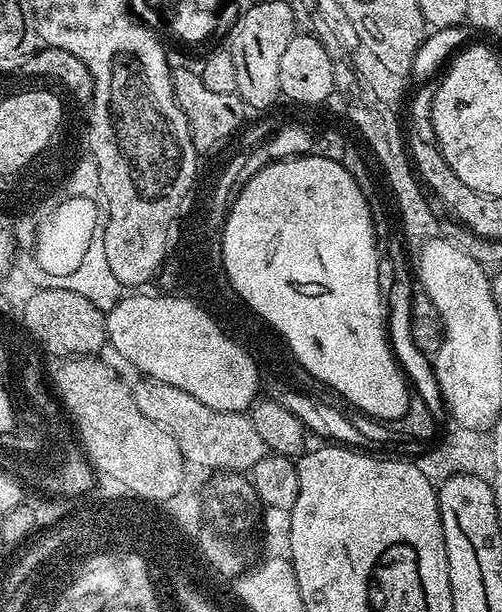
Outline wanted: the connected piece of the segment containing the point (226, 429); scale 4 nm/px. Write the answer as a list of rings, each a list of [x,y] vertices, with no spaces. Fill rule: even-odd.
[[[151,379],[151,385],[136,385],[132,382],[130,388],[137,409],[141,409],[149,421],[160,426],[167,434],[173,433],[179,438],[183,450],[192,451],[193,459],[200,459],[203,455],[217,473],[250,472],[251,467],[261,461],[261,457],[269,454],[265,441],[261,441],[257,429],[253,429],[250,414],[214,411],[209,409],[209,405],[201,405],[197,397],[189,397],[185,389],[177,389],[156,379]]]

